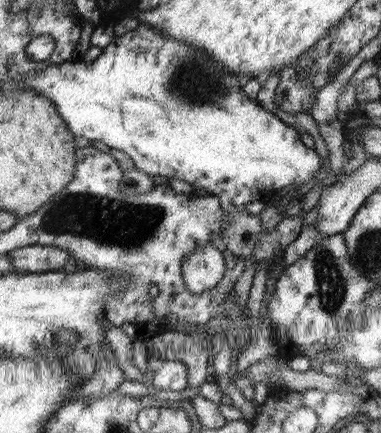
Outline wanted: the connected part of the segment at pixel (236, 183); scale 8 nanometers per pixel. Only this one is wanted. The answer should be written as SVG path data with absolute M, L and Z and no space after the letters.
M139 23L136 29L128 31L123 36L117 37L100 50L101 53L93 61L85 61L83 59L62 64L50 64L43 67L42 70L32 72L32 82L30 88L38 94L45 96L57 109L62 120L66 122L67 127L74 132L79 140L100 140L110 146L114 151L122 150L126 152L134 161L135 168L145 172L147 175L160 175L172 178L180 178L194 188L194 192L205 190L215 195L221 203L224 214L240 213L245 211L245 205L258 200L259 194L268 194L277 190L289 190L310 183L310 181L320 172L322 164L318 153L315 149L308 148L299 137L299 133L293 126L288 126L281 121L275 114L260 106L254 99L250 99L243 91L243 87L238 81L237 74L221 70L221 66L211 60L209 56L201 48L192 48L187 44L182 44L177 40L165 38L159 28L152 28L148 24Z

